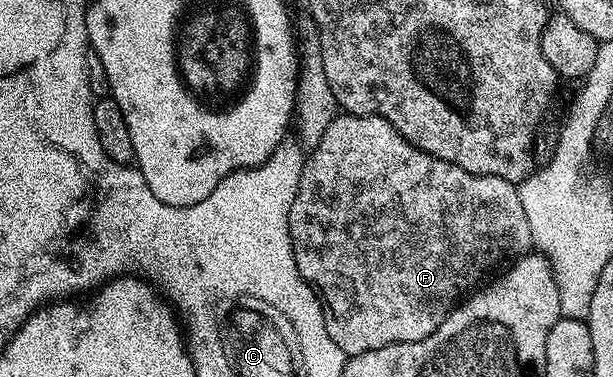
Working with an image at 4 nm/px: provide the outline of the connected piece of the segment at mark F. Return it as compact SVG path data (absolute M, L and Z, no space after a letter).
M373 115L335 117L328 131L324 131L318 146L305 158L298 194L288 215L290 242L294 244L296 267L324 306L328 335L331 336L332 343L336 343L336 347L340 347L340 351L345 353L347 358L351 358L385 345L419 341L432 335L432 331L436 331L440 323L444 323L444 319L459 304L460 298L475 288L474 280L481 273L496 268L501 261L509 262L531 252L528 220L520 203L518 188L515 182L505 181L499 177L481 177L464 171L450 161L433 157L430 153L405 141L382 117Z

